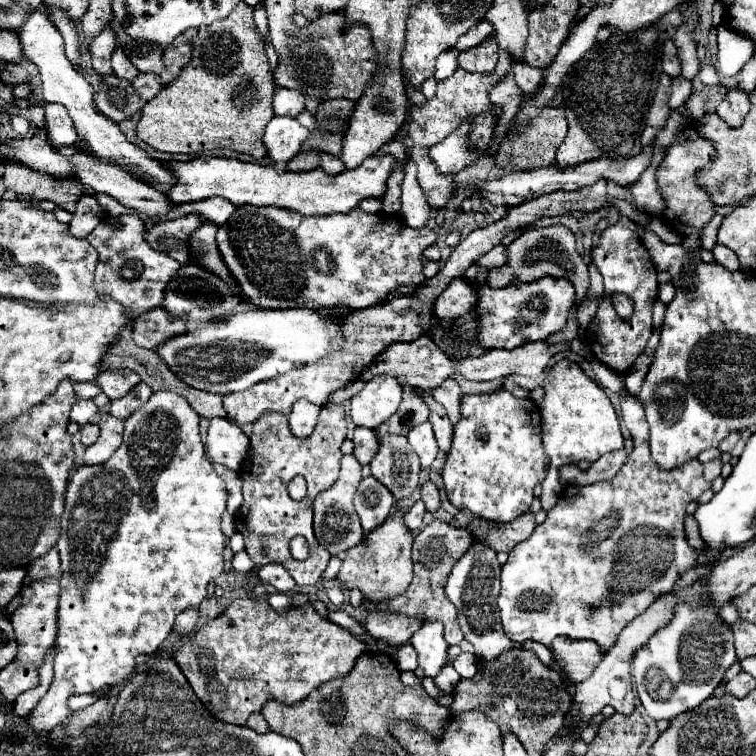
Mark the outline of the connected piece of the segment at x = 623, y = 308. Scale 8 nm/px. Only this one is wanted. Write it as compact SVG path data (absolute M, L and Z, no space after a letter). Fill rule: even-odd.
M614 294L612 296L614 308L621 318L630 317L633 313L633 302L625 294Z

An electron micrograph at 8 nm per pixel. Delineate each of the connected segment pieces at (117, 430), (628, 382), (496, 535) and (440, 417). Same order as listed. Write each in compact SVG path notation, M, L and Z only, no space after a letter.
M101 414L101 420L99 420L101 436L99 436L99 440L93 446L89 446L85 450L83 464L93 466L93 464L105 462L117 450L117 446L121 446L121 430L123 430L123 424L125 422L119 420L119 418L113 418L109 414Z
M653 332L651 340L647 342L645 352L641 354L641 358L637 358L637 362L633 364L633 368L625 376L625 390L627 390L627 394L637 396L637 392L641 388L641 382L643 382L643 378L647 374L647 368L649 368L649 364L653 360L653 352L655 352L657 344L659 344L659 332Z
M459 512L451 524L465 528L473 536L473 541L485 542L495 552L511 552L519 542L531 536L531 532L535 530L535 516L527 512L513 522L498 524L473 514Z
M411 388L411 390L415 390L415 394L419 394L419 398L423 398L425 404L429 406L429 422L431 422L435 438L439 442L439 450L447 454L451 440L453 440L453 424L449 422L443 406L439 402L435 402L429 392L423 392L423 390L417 390L417 388Z

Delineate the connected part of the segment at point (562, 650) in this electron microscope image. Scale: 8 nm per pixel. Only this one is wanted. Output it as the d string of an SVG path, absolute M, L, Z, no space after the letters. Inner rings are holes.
M557 638L557 642L551 642L549 650L569 684L579 684L589 678L593 666L603 658L593 642L565 642L565 638Z

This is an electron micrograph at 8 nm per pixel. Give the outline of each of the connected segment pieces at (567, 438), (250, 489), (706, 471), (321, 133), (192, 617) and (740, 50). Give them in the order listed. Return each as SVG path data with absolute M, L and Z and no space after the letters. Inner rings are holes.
M559 360L545 372L543 384L545 396L541 402L543 420L543 444L549 456L550 467L541 483L542 508L549 511L555 506L563 490L559 481L559 468L565 464L577 464L581 460L595 462L607 452L623 448L623 436L619 430L619 418L613 410L611 400L575 362Z
M325 404L321 414L319 414L319 422L314 428L313 434L305 440L305 442L297 442L297 438L291 436L289 432L289 424L287 424L287 416L279 416L279 414L265 414L265 418L261 418L259 422L253 424L253 436L251 436L251 450L249 457L243 463L240 470L243 482L243 504L241 506L241 514L235 514L235 526L237 532L243 534L245 538L245 550L251 556L251 560L255 562L255 566L265 566L271 562L279 562L297 582L297 586L313 586L317 584L317 580L321 578L323 570L327 568L327 562L331 558L331 554L319 546L319 542L313 536L313 500L319 492L331 488L337 478L339 478L339 460L341 460L341 444L347 438L347 422L345 422L345 408L343 404ZM301 474L307 480L307 496L303 500L293 500L287 494L287 484L293 476ZM297 534L303 534L309 542L309 558L299 562L293 560L289 554L289 540Z
M715 458L715 460L707 462L707 464L703 466L703 476L705 476L705 480L713 482L713 480L715 480L715 478L721 474L721 466L723 466L721 458Z
M335 98L325 100L319 104L315 112L315 130L305 140L303 150L319 150L333 156L341 154L343 148L343 136L349 128L349 118L355 110L355 102L347 98Z
M189 608L189 610L183 610L179 616L177 616L177 622L175 622L175 626L173 626L173 632L183 632L183 634L187 634L187 632L191 632L199 622L197 622L197 618L199 618L199 610L197 608Z
M729 22L717 26L717 68L725 76L735 76L743 64L755 54L755 42L735 30Z

